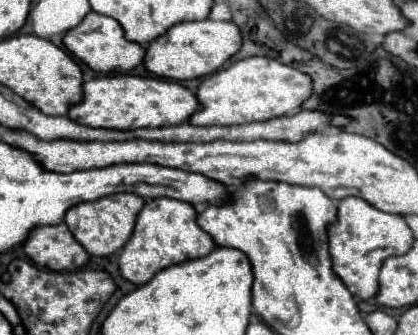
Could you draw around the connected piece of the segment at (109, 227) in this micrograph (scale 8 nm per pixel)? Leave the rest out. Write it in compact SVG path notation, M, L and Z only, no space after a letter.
M129 192L111 194L111 196L105 196L105 198L93 200L93 202L75 204L73 208L67 210L65 224L69 226L73 238L91 256L109 256L129 240L141 208L143 208L143 198L139 198L137 194L129 194Z

